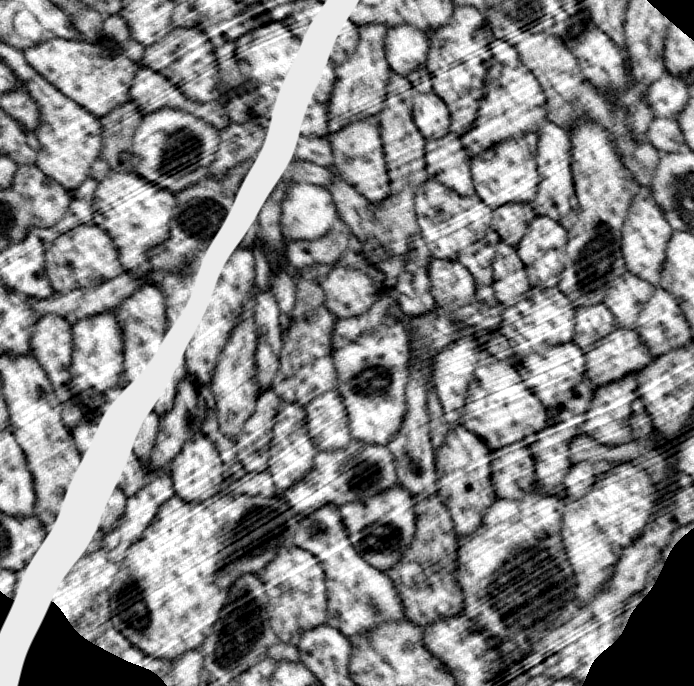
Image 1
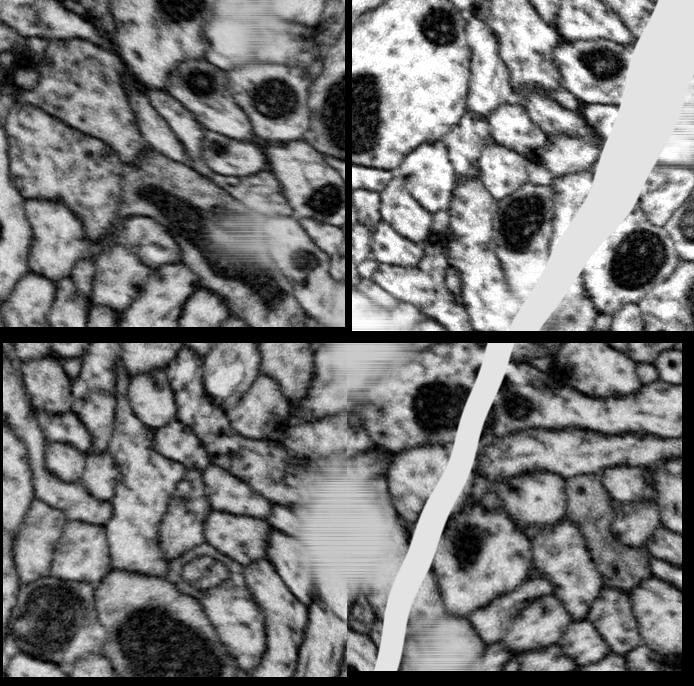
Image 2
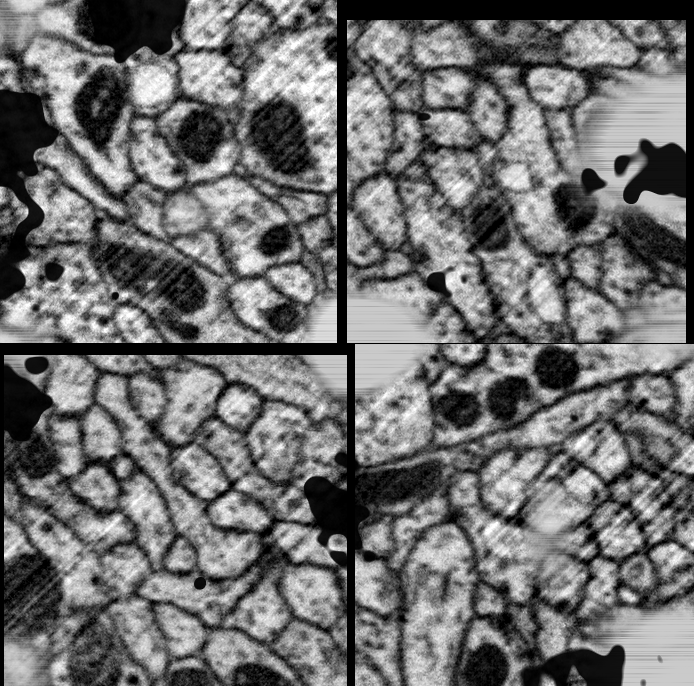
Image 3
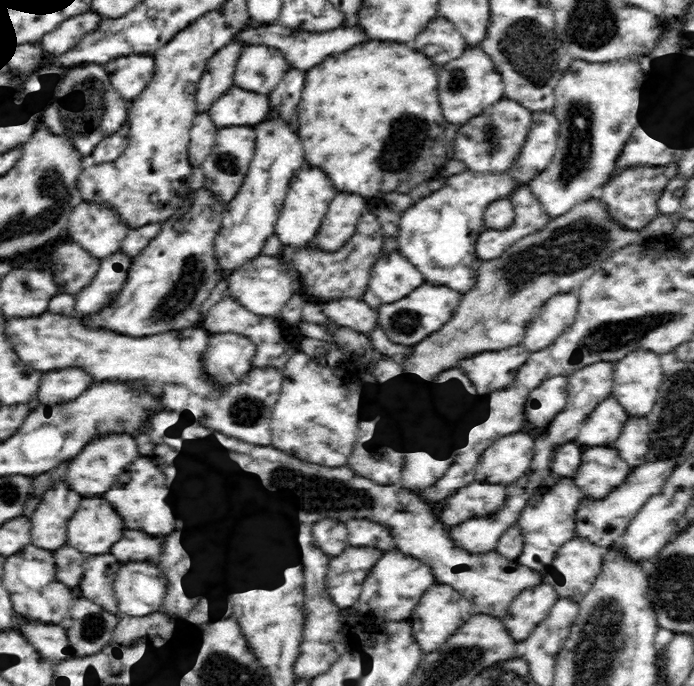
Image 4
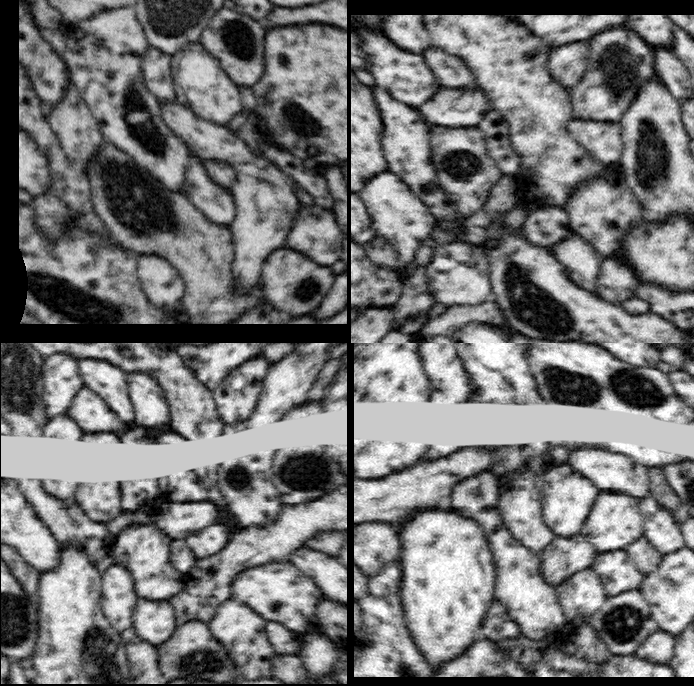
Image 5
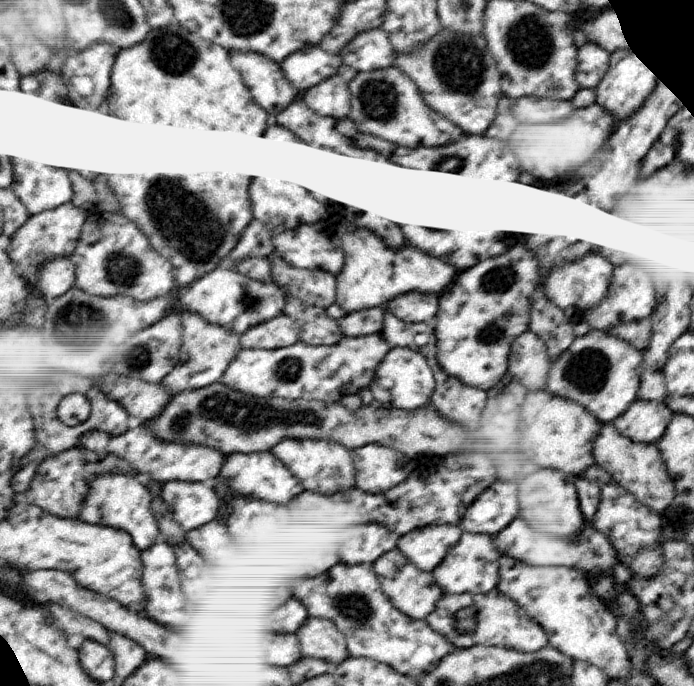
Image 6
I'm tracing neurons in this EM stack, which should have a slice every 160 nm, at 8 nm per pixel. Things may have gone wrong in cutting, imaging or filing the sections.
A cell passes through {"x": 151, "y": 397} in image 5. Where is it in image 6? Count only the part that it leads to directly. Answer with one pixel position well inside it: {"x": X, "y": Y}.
{"x": 193, "y": 505}

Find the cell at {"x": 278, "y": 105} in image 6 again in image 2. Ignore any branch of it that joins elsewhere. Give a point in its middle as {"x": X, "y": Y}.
{"x": 490, "y": 87}

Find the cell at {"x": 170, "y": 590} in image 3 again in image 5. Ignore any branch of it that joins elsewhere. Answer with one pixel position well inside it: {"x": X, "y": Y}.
{"x": 207, "y": 585}

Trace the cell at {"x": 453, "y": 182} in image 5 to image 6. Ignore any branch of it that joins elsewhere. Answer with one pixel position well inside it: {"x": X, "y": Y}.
{"x": 333, "y": 98}

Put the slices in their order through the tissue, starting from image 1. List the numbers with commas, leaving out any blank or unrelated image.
1, 6, 2, 3, 4, 5

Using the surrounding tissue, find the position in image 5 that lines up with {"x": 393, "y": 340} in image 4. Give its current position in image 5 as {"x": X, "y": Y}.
{"x": 324, "y": 304}

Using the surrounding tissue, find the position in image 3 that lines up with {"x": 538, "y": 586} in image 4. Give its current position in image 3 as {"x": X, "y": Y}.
{"x": 159, "y": 597}

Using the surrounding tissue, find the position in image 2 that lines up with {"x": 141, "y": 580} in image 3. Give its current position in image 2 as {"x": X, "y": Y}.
{"x": 61, "y": 490}

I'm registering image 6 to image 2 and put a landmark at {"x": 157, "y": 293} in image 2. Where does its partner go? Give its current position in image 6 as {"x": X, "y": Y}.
{"x": 227, "y": 495}

